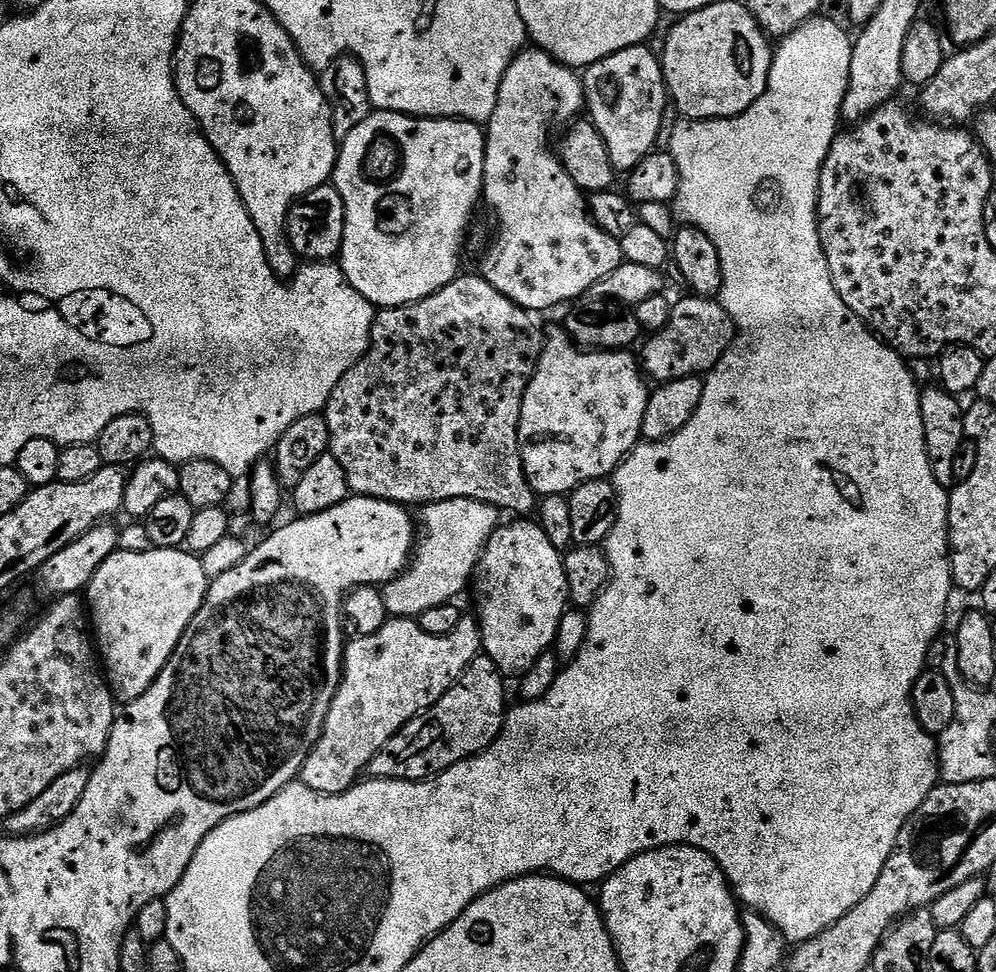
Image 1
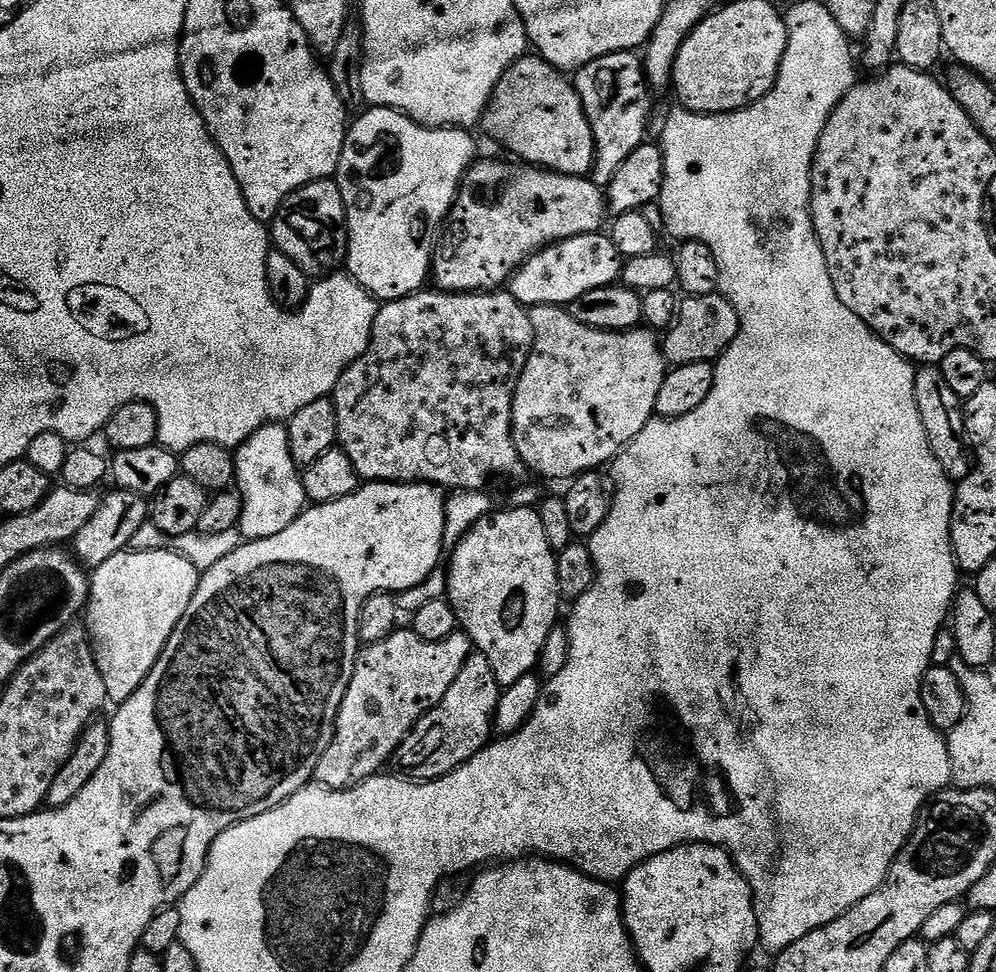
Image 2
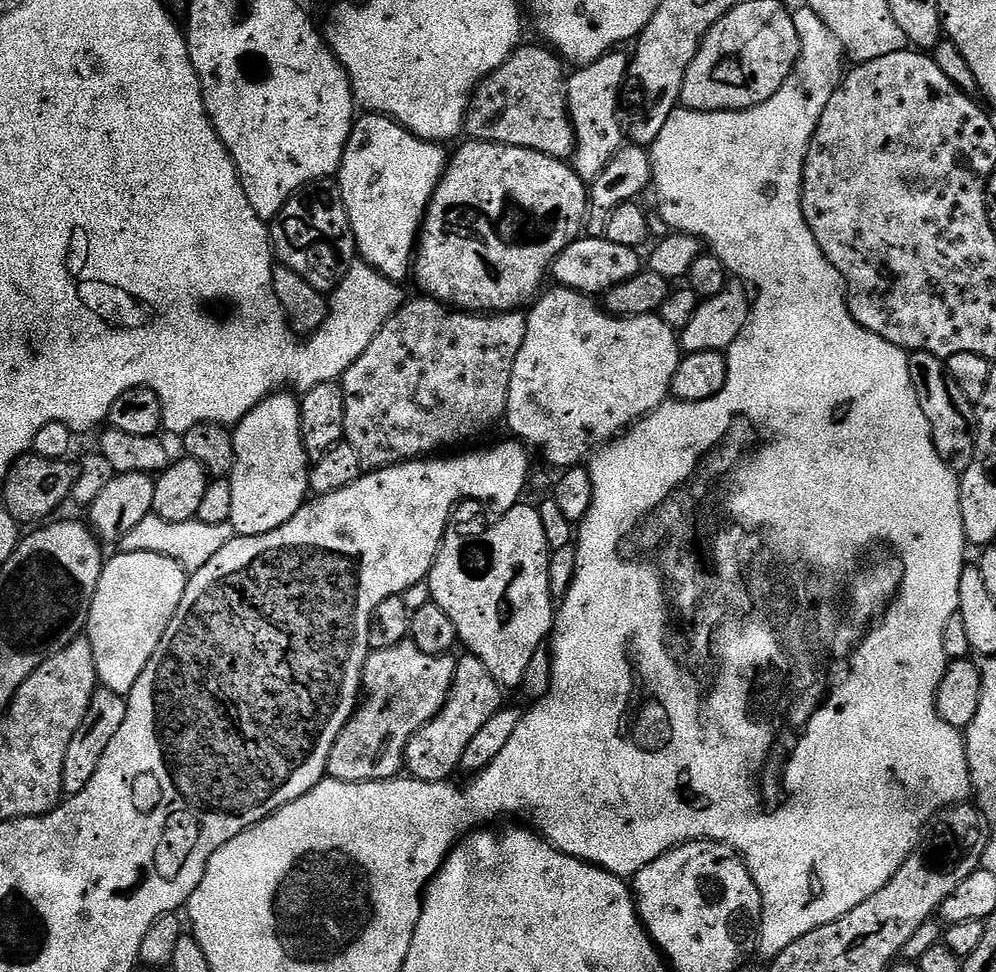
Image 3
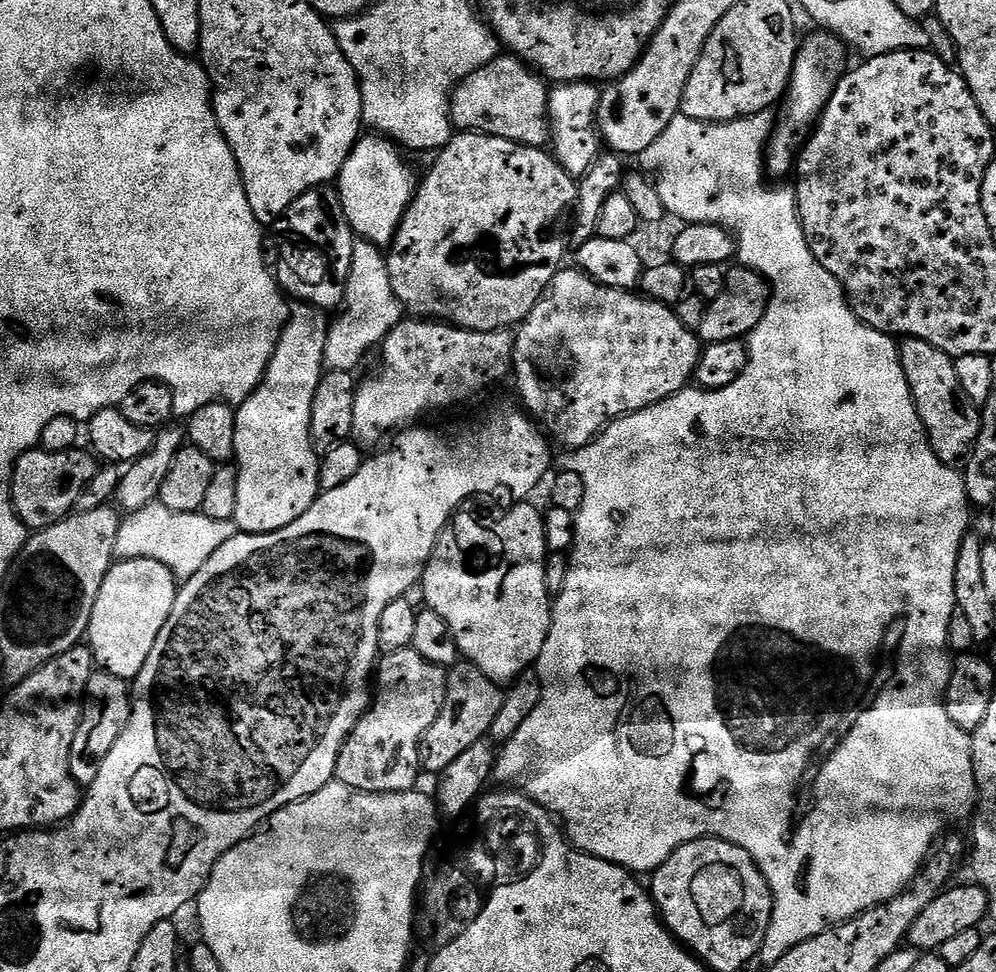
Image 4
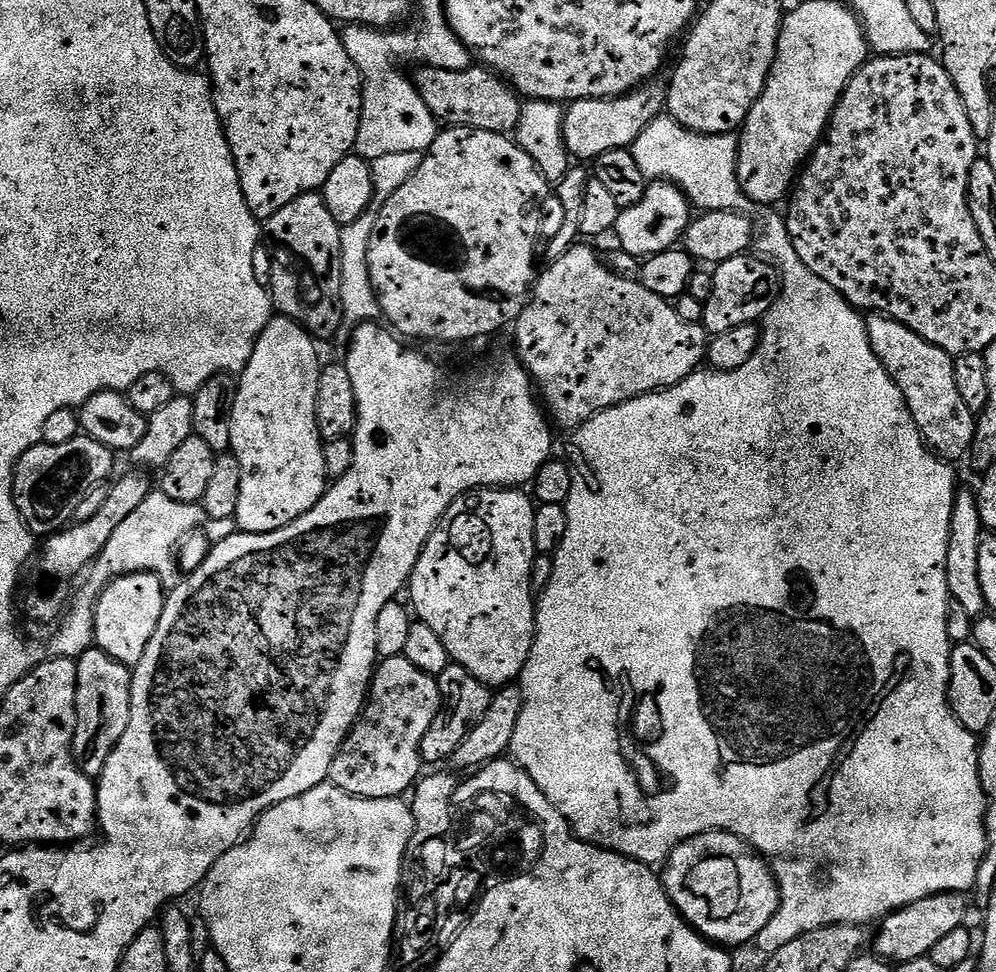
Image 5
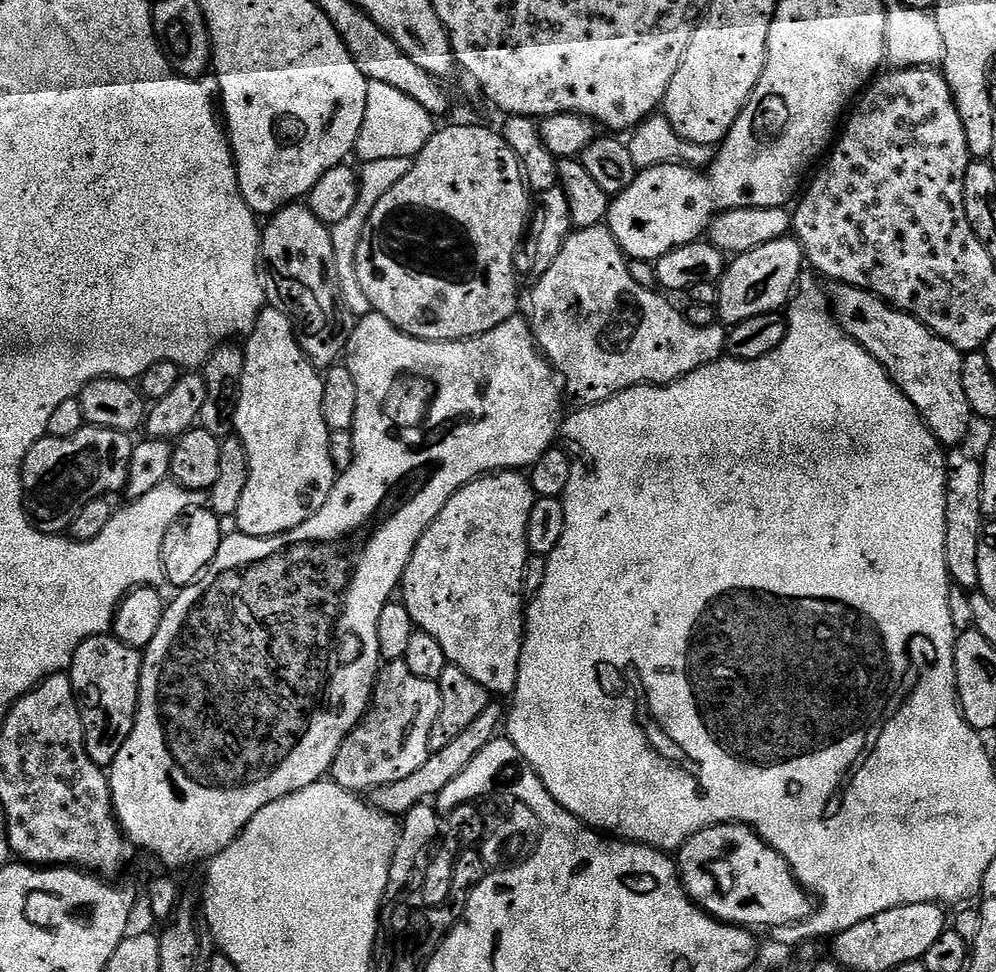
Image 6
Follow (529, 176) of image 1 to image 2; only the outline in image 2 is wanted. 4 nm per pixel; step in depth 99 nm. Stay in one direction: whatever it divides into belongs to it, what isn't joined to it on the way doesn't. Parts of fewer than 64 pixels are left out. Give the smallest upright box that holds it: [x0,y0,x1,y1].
[510,234,622,306]

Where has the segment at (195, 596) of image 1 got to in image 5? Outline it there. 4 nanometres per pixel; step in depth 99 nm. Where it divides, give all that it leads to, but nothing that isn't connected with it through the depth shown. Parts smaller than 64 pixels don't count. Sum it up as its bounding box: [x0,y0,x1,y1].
[95,572,166,666]

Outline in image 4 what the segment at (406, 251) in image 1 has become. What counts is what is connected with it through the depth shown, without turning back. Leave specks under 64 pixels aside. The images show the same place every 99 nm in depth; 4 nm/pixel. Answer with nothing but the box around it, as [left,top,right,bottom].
[340,134,418,246]

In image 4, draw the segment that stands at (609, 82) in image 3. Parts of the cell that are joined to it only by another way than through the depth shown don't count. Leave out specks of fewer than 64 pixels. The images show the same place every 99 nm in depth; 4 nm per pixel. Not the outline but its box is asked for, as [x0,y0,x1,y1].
[548,80,602,178]

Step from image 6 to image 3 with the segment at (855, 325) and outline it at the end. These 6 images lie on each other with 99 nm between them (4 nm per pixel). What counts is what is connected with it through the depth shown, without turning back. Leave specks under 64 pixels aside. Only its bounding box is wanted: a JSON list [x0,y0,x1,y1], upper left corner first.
[908,352,976,474]

